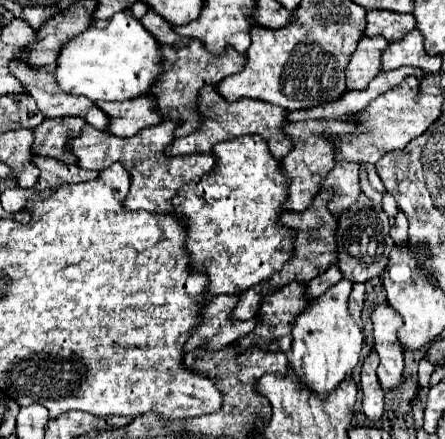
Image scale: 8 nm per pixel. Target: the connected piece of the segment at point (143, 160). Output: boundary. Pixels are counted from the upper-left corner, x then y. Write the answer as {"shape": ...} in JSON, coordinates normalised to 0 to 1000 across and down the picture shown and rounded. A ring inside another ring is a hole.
{"shape":[[[378,271],[355,280],[351,289],[328,289],[301,312],[274,317],[261,308],[247,308],[238,298],[220,298],[202,285],[184,294],[184,308],[166,317],[162,344],[175,353],[175,376],[184,385],[238,385],[243,376],[270,367],[288,380],[297,394],[297,421],[292,440],[279,453],[279,467],[297,481],[324,476],[337,485],[387,485],[387,453],[400,440],[404,426],[413,426],[427,412],[449,412],[458,399],[472,399],[485,380],[485,358],[481,349],[440,349],[440,353],[378,353],[373,339],[391,321],[391,298],[404,289],[404,271]]]}

